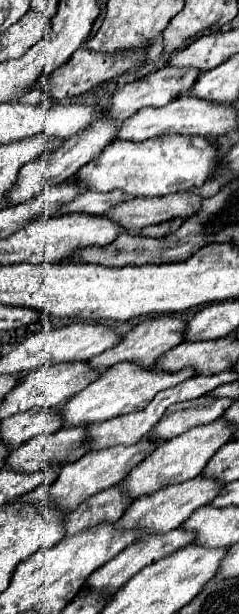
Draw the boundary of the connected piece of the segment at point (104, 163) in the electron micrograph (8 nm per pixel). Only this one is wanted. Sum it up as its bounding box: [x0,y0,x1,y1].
[77,136,217,198]

